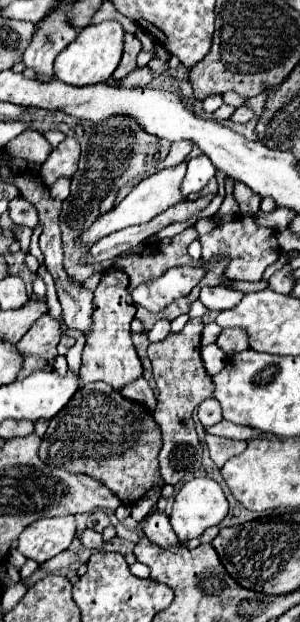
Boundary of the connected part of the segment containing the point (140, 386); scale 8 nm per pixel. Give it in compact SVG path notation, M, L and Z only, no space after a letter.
M140 375L136 381L126 383L120 393L122 393L122 395L128 395L130 399L138 399L140 403L146 403L150 409L156 407L156 397L154 397L148 381L146 381L142 375Z

